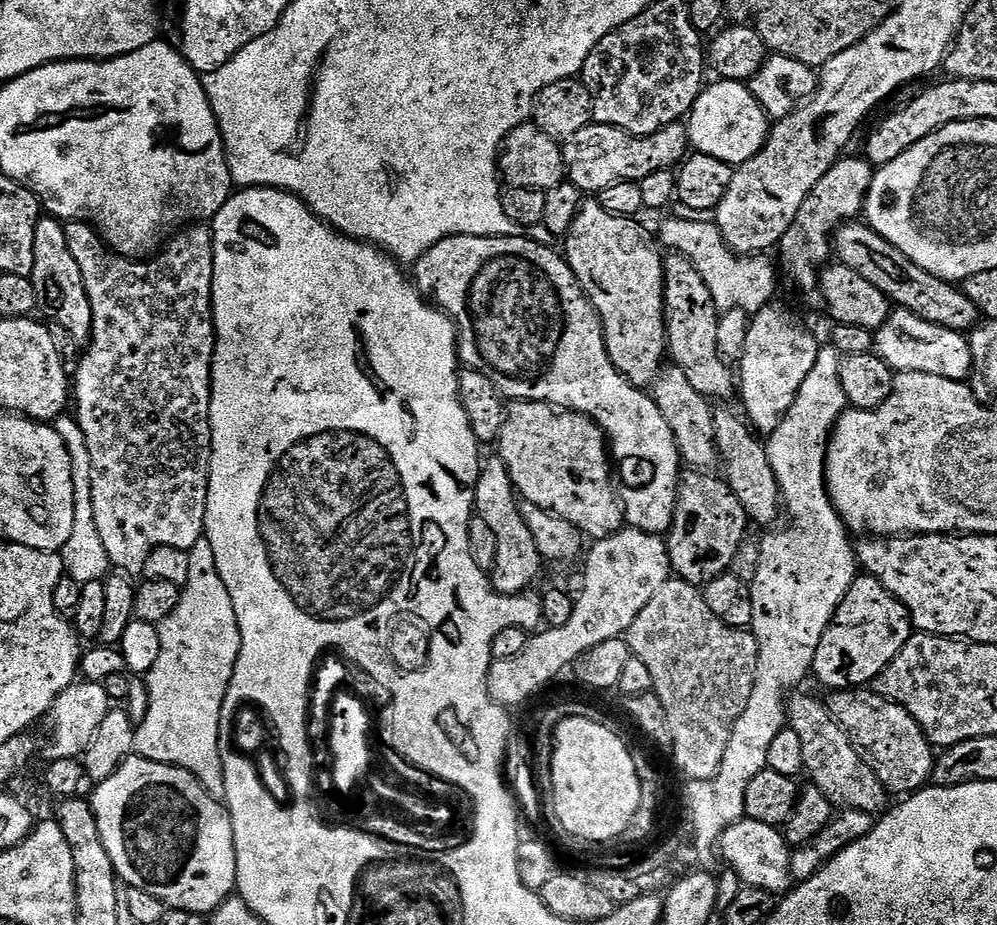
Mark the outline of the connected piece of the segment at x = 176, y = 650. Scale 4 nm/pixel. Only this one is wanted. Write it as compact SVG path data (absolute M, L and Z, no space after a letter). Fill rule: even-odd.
M200 538L187 549L188 561L190 562L190 574L186 574L186 582L180 589L180 601L178 606L174 606L174 614L166 618L158 625L161 636L161 650L159 651L158 662L147 672L146 683L149 694L149 712L144 721L136 729L136 751L135 755L144 756L154 762L163 764L173 764L175 768L186 770L198 778L198 782L208 793L218 801L223 801L226 794L226 778L224 777L224 767L220 761L220 711L222 702L226 698L226 690L230 686L230 678L234 674L234 666L238 664L238 654L240 653L240 631L238 630L238 618L234 614L234 602L230 602L230 590L226 590L226 582L222 582L222 574L218 574L218 562L214 562L214 546L206 538Z

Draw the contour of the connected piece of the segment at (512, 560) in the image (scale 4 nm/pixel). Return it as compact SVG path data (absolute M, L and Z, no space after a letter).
M499 458L487 460L483 461L476 478L474 512L490 525L494 538L498 538L498 558L490 573L492 587L502 595L518 595L533 587L531 584L539 578L540 567L545 567L546 561L534 542L534 534L530 534L530 526L526 526L522 504L506 466Z

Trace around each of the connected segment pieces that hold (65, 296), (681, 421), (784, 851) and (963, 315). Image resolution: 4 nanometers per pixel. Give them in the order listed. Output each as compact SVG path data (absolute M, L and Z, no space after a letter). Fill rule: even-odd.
M47 214L41 215L40 220L36 223L36 229L34 230L34 270L30 277L32 285L34 286L34 294L36 295L36 307L42 313L45 312L47 319L53 324L62 326L66 330L66 334L70 334L70 338L74 338L77 349L84 350L90 341L92 341L92 311L90 310L90 298L86 294L86 286L82 282L82 270L78 266L78 262L74 262L74 254L70 254L70 245L66 242L66 230L64 229L64 224L57 220L55 216L50 216Z
M675 366L665 367L661 371L650 389L650 395L658 410L662 410L662 418L666 418L666 423L674 434L681 461L692 470L715 469L720 464L720 452L716 448L714 408L709 397L698 394L698 390L694 390L694 386L686 382L686 374L682 374L682 370Z
M747 818L734 822L722 834L719 853L723 863L740 875L741 885L773 894L787 894L792 891L792 854L788 840L777 826L766 826L766 822L754 822Z
M867 223L840 225L834 233L834 252L839 263L862 274L866 282L878 286L878 290L882 290L882 294L886 294L893 305L905 308L926 322L965 334L971 333L981 323L978 306L974 306L974 302L970 302L970 298L966 298L964 291L955 283L934 278L934 274L926 274L922 266L914 266L914 262L910 262L910 258L906 258L898 246L886 242L886 238L869 228Z

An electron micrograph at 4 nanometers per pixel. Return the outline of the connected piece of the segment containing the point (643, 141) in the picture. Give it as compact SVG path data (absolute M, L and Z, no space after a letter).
M677 122L649 136L632 136L621 128L587 124L574 138L563 141L564 170L567 183L585 194L598 194L620 180L638 182L654 170L675 169L689 155L690 137L683 123Z

